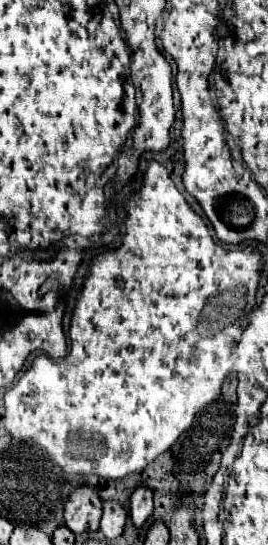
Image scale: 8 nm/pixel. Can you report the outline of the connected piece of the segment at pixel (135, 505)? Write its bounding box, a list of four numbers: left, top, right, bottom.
[129,485,153,529]

